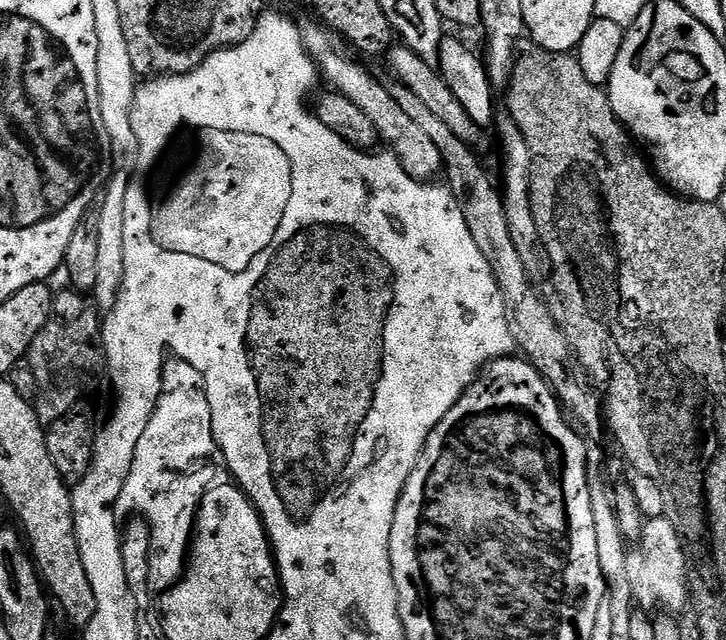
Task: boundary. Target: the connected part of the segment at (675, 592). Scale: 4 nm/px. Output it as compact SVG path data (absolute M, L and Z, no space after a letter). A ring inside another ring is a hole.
M667 517L645 521L640 532L637 550L629 549L626 560L626 578L630 584L635 605L646 612L661 610L668 614L677 614L690 602L688 594L688 555L681 540L675 535Z

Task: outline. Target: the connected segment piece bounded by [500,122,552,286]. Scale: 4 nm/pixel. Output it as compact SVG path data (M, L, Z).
M511 122L505 124L504 133L500 136L500 148L504 151L504 184L502 183L504 214L510 228L510 238L514 238L514 246L518 250L518 258L522 258L522 266L526 268L526 274L532 280L532 283L540 286L543 280L545 283L551 277L552 267L548 261L548 255L544 253L542 242L538 238L538 228L534 226L534 216L532 214L532 207L530 206L530 166L532 165L530 146L526 142L524 135L516 129L515 124Z

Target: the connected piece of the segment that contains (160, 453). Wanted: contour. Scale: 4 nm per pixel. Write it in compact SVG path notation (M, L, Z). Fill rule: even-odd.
M176 362L164 365L167 378L161 379L156 405L142 430L142 438L138 438L134 462L127 465L115 506L121 517L128 518L136 513L150 526L152 545L148 555L148 591L152 594L167 592L186 571L186 557L196 527L196 511L200 509L200 499L213 483L212 455L215 457L218 452L204 389L196 378L176 380L180 376L179 367L181 365Z

